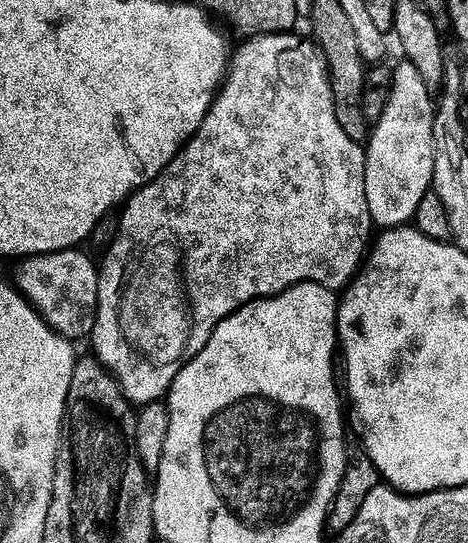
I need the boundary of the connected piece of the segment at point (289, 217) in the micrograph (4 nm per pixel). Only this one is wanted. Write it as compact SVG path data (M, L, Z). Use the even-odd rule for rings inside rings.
M294 32L289 34L261 34L258 37L251 37L249 40L243 41L243 46L240 47L239 50L237 47L233 55L232 65L229 67L228 73L219 89L218 96L215 98L212 108L204 120L204 124L194 133L194 137L183 146L182 150L172 160L172 164L166 167L166 173L161 174L155 182L148 183L147 186L143 186L142 189L130 195L128 201L125 203L124 209L121 211L121 214L123 214L122 219L118 222L118 235L115 236L114 243L111 244L110 251L106 254L106 259L100 262L100 269L98 271L100 296L98 297L98 315L96 316L96 324L94 325L92 335L92 343L94 342L92 354L93 357L97 358L99 364L120 384L124 396L130 401L130 405L135 408L141 408L153 402L163 401L163 399L169 395L176 376L180 376L180 372L184 367L205 348L216 327L218 327L225 318L236 313L240 307L247 306L249 302L256 302L259 298L271 298L277 294L282 294L288 288L292 288L301 282L315 282L321 286L327 286L329 290L335 292L345 291L346 287L358 277L358 272L362 269L368 257L368 251L372 246L372 234L370 238L372 223L369 216L368 199L365 195L366 151L361 145L352 141L351 137L349 137L340 126L339 121L336 120L336 107L333 104L332 84L330 83L329 68L326 64L324 54L313 41L307 40L307 42L305 42L304 39L297 38L297 36L298 34Z

